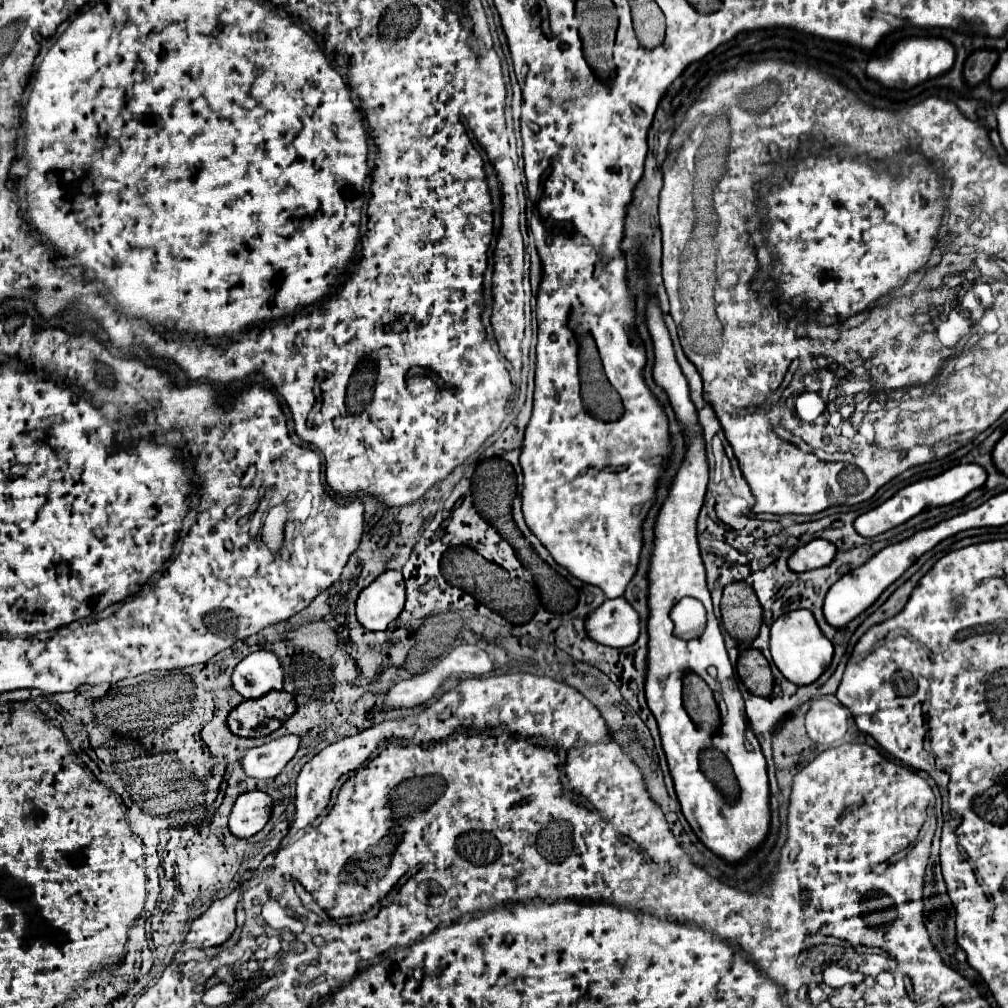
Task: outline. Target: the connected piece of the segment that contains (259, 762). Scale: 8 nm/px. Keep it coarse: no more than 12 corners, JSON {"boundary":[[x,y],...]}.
{"boundary":[[281,736],[249,748],[247,776],[275,778],[299,748],[299,736]]}

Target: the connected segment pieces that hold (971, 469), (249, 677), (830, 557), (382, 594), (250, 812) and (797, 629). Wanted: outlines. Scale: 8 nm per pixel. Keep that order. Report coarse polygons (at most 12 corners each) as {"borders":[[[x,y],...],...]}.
{"borders":[[[977,464],[919,480],[861,514],[855,530],[879,536],[927,508],[983,486]],[[273,652],[245,656],[231,674],[243,698],[283,688],[283,668]],[[813,540],[789,558],[795,572],[817,570],[835,560],[829,540]],[[389,570],[361,590],[357,620],[387,630],[405,606],[401,572]],[[241,794],[229,816],[231,834],[249,838],[269,820],[273,800]],[[809,610],[771,626],[771,656],[793,684],[817,680],[833,644]]]}

